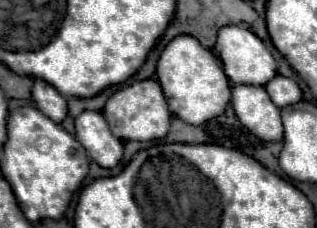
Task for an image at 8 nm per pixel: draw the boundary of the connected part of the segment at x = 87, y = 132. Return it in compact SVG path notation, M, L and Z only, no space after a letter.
M84 111L76 117L76 139L100 167L112 169L122 159L122 141L112 135L100 111Z

